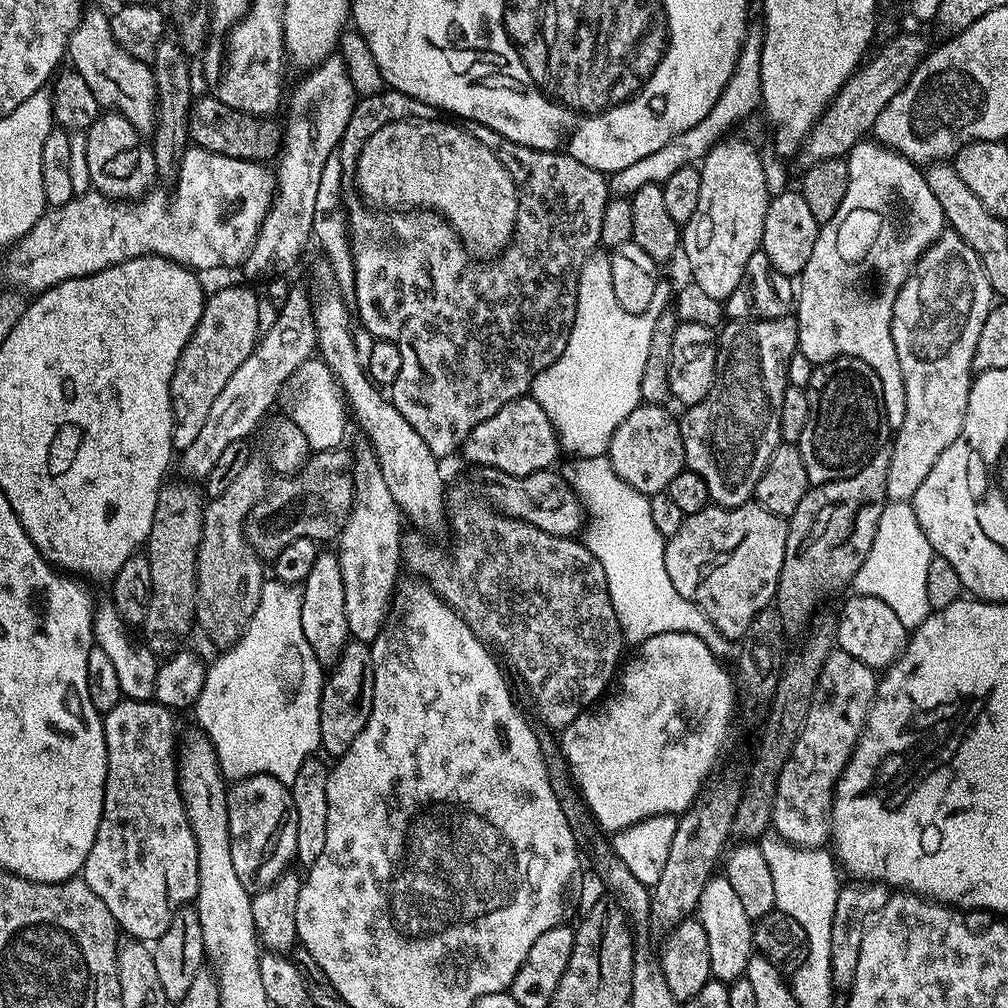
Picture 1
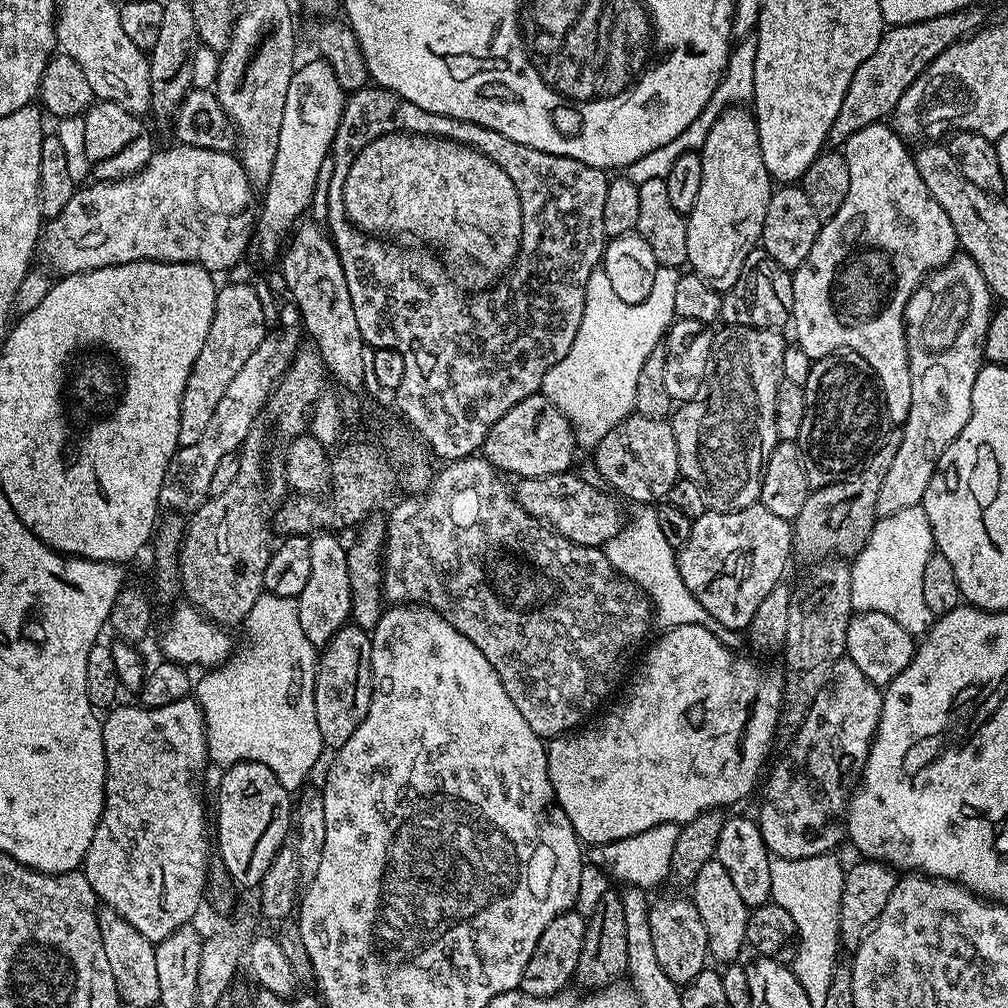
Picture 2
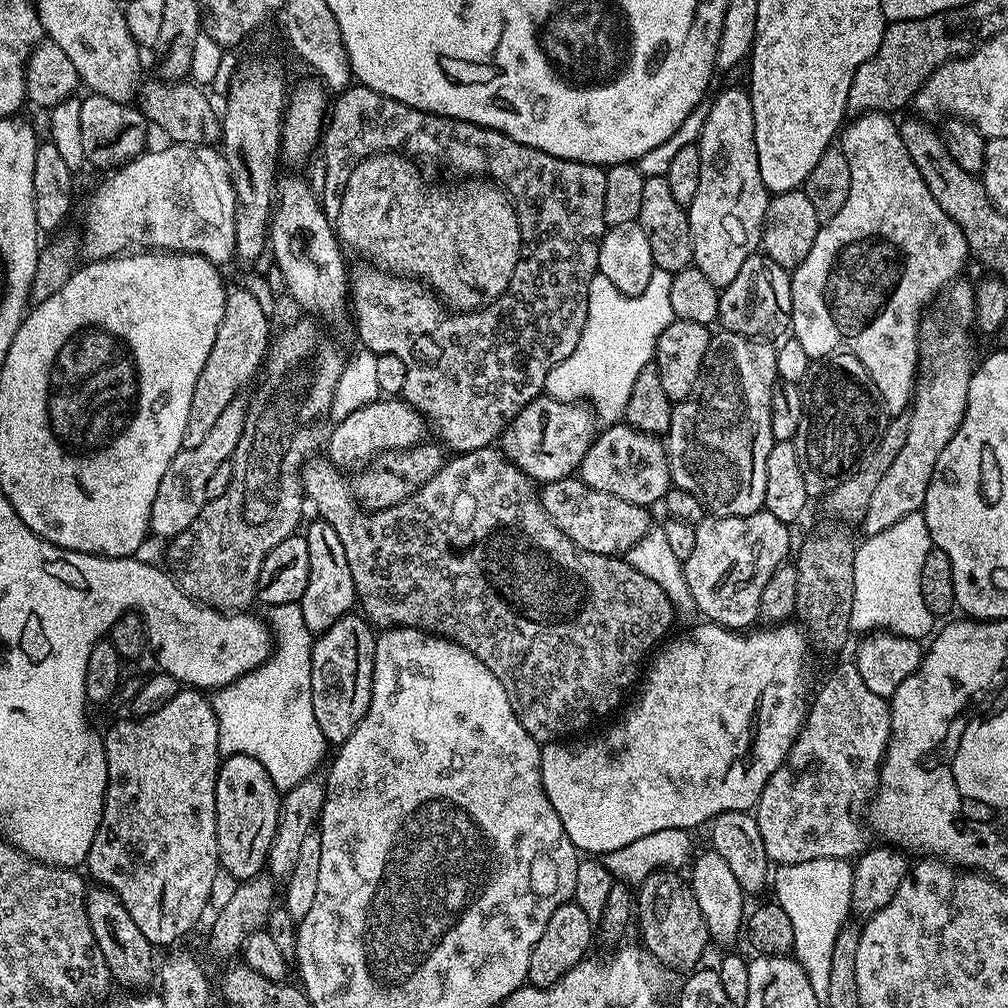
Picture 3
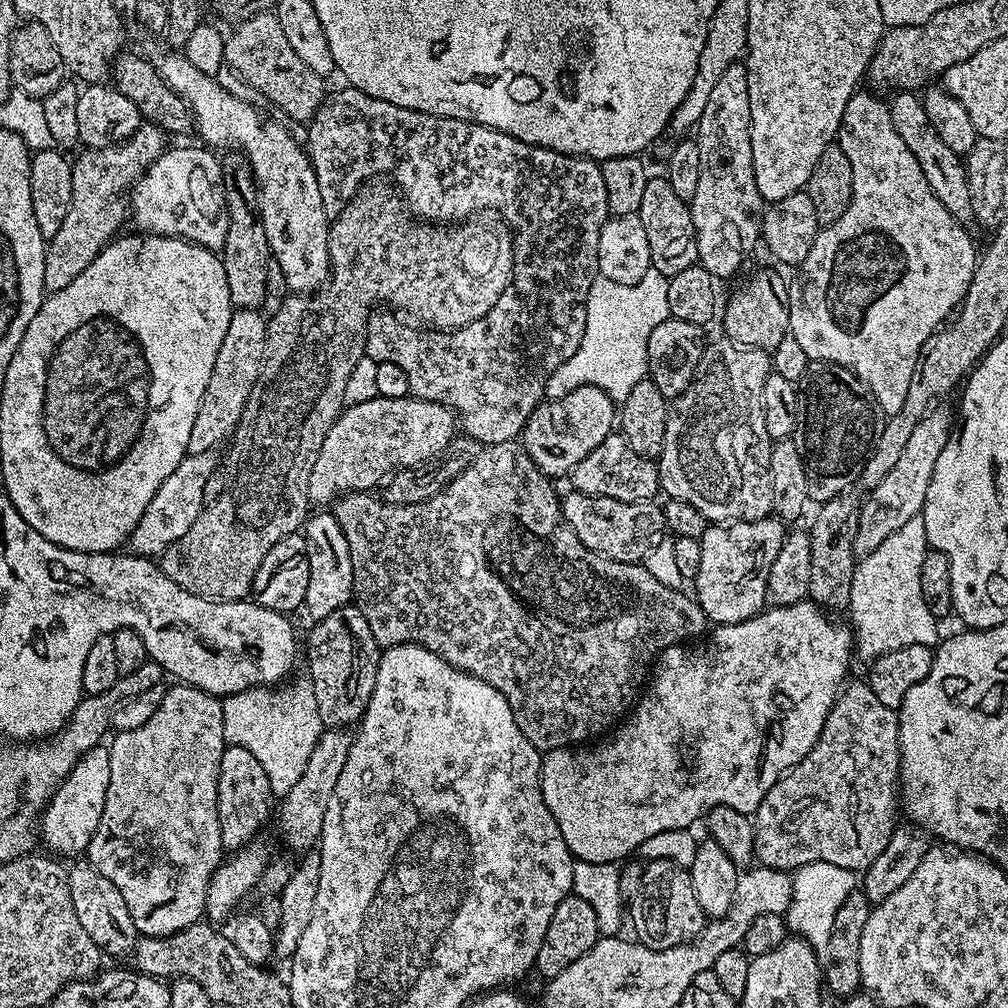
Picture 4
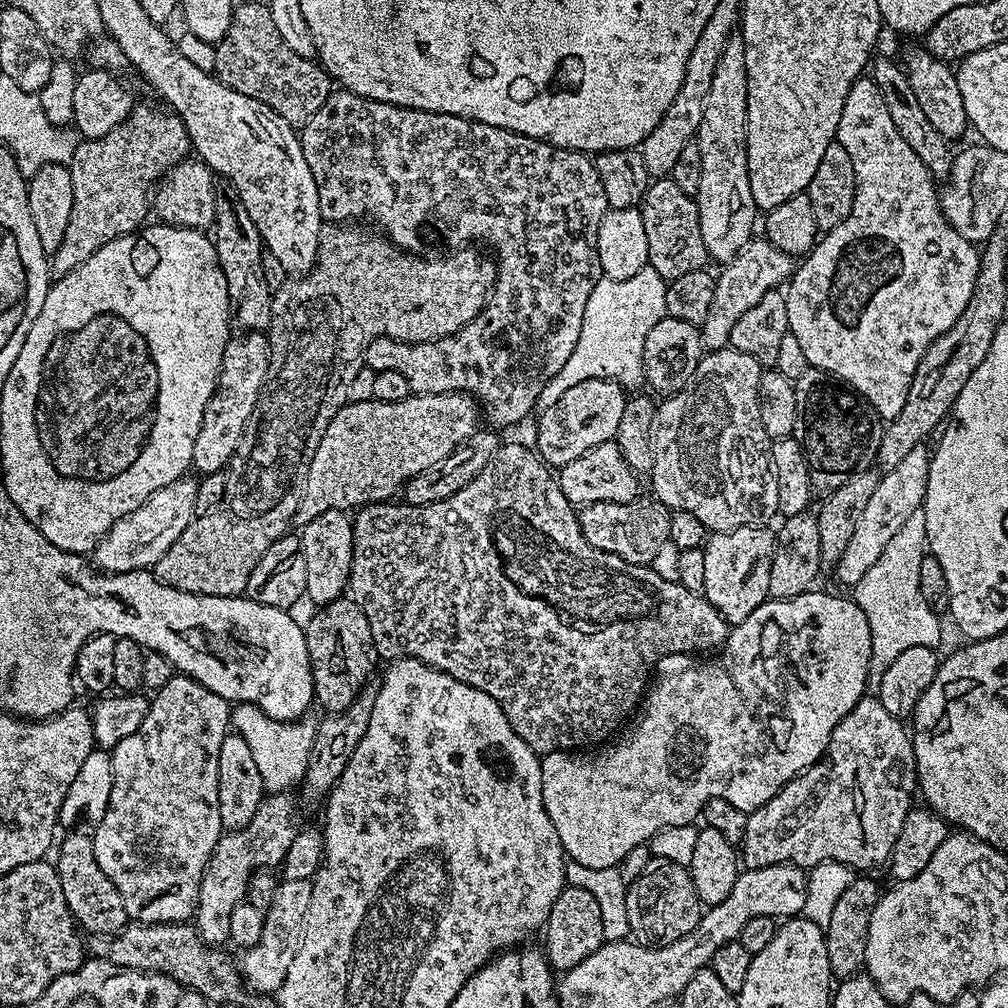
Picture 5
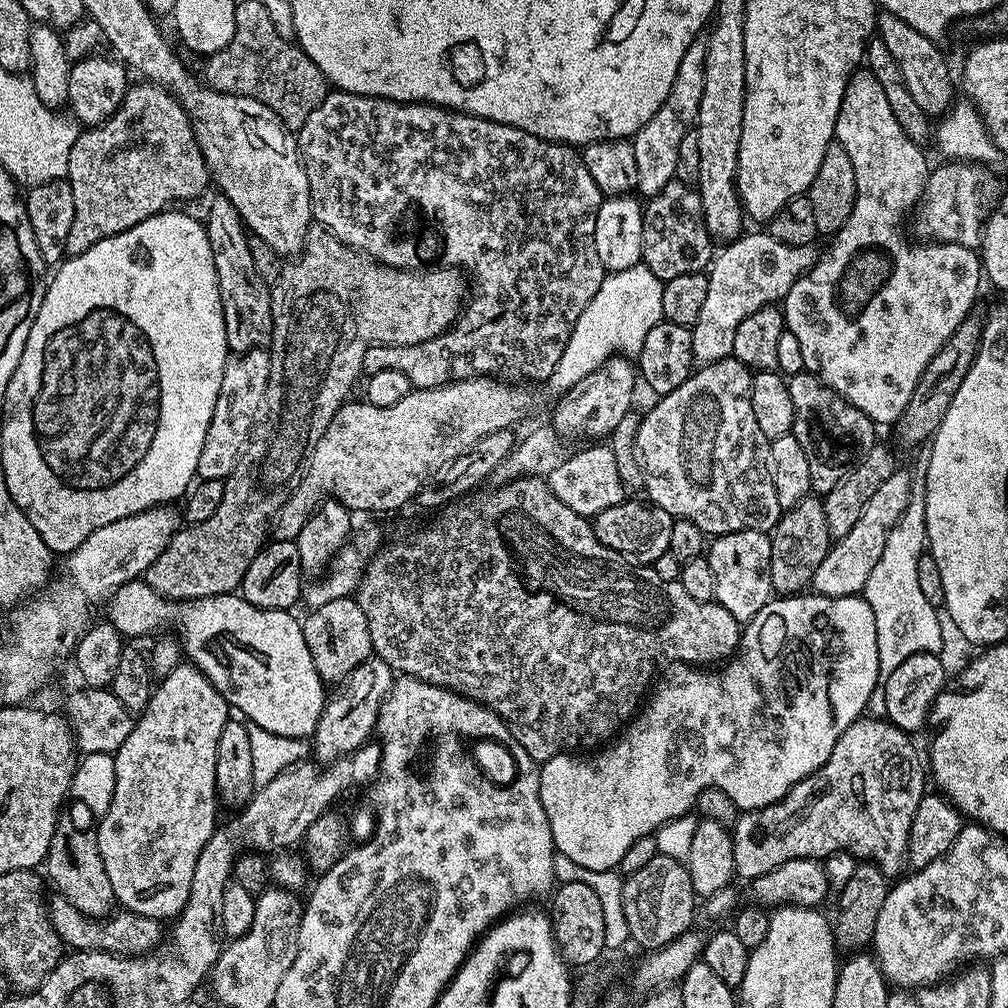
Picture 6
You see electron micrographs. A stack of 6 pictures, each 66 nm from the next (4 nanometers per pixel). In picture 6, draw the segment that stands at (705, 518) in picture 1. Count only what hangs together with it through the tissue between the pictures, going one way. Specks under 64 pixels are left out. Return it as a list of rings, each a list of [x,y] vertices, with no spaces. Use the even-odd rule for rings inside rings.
[[[742,530],[717,536],[707,545],[706,557],[714,572],[715,603],[721,604],[734,618],[747,622],[773,599],[770,582],[772,537],[766,532]]]

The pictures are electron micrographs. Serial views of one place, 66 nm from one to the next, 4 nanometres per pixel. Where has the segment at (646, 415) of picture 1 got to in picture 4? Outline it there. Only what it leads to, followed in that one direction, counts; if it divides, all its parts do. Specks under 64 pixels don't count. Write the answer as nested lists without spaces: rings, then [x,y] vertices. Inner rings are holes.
[[[622,434],[607,436],[578,466],[574,466],[570,473],[571,487],[582,494],[591,496],[605,496],[618,498],[618,502],[642,502],[643,500],[655,501],[660,487],[660,470],[655,459],[640,455],[628,444]]]

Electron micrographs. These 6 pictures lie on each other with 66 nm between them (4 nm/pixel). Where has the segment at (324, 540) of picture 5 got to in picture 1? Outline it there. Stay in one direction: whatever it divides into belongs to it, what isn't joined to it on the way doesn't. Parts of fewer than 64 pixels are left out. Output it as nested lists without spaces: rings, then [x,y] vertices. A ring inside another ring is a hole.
[[[317,551],[314,558],[314,570],[302,585],[302,631],[306,633],[306,642],[314,650],[314,658],[322,666],[334,666],[340,660],[342,650],[348,643],[348,623],[346,622],[346,586],[342,580],[340,557],[335,551]]]

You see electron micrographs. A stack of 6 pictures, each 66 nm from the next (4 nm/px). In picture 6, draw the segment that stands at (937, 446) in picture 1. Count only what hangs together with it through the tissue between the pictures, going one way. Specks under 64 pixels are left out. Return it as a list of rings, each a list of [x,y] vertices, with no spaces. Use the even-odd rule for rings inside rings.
[[[898,470],[878,486],[877,492],[866,502],[866,510],[862,510],[862,518],[854,522],[850,534],[839,537],[828,549],[826,558],[822,558],[822,566],[814,570],[810,588],[817,596],[854,596],[863,593],[866,586],[866,578],[870,578],[870,570],[882,558],[882,550],[886,546],[886,538],[890,530],[902,518],[906,506],[910,502],[910,494],[914,477],[904,470]]]

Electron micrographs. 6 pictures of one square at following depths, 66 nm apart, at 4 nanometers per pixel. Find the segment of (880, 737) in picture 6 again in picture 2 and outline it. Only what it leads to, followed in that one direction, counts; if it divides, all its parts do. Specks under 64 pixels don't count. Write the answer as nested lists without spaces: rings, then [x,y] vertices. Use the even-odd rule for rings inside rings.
[[[847,658],[834,662],[830,678],[818,690],[818,698],[810,706],[804,719],[804,725],[796,731],[787,745],[788,756],[784,756],[767,773],[762,784],[764,801],[760,804],[758,815],[759,828],[765,845],[773,857],[810,858],[831,853],[846,836],[845,816],[848,801],[858,783],[858,777],[864,770],[864,759],[876,737],[876,727],[882,714],[884,694],[877,688],[854,662]]]

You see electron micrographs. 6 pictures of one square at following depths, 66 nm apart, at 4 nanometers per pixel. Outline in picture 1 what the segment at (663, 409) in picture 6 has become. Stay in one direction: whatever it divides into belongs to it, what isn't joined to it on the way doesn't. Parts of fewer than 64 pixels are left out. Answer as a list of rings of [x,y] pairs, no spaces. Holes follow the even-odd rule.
[[[785,318],[783,320],[738,320],[725,323],[719,329],[718,343],[716,345],[716,377],[712,379],[712,385],[706,394],[706,398],[702,402],[691,405],[685,411],[688,413],[685,416],[681,415],[679,417],[682,446],[684,447],[684,463],[687,471],[697,472],[702,478],[702,482],[706,482],[708,498],[713,505],[722,508],[736,508],[739,504],[747,504],[753,499],[758,478],[762,478],[762,474],[766,470],[774,450],[780,447],[782,443],[780,439],[780,410],[782,408],[784,391],[790,387],[788,382],[788,363],[797,351],[798,330],[796,329],[796,321],[792,318]]]

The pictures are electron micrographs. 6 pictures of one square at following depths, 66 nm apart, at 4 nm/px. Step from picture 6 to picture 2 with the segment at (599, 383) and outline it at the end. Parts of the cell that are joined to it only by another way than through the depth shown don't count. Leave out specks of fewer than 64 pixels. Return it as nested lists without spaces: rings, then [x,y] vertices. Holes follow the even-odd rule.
[[[537,394],[522,398],[522,402],[510,406],[510,410],[506,410],[506,414],[502,414],[502,418],[490,426],[482,455],[501,473],[513,472],[513,477],[523,478],[569,471],[573,467],[572,455],[576,451],[578,445],[572,423],[543,394]]]

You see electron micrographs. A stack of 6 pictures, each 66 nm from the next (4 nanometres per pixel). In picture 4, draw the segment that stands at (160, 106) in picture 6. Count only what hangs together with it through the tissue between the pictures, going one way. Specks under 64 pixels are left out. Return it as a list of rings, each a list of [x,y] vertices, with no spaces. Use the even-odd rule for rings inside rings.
[[[144,122],[138,130],[134,130],[134,134],[130,134],[130,138],[126,138],[122,143],[105,148],[90,148],[81,151],[80,157],[75,157],[72,165],[70,210],[66,210],[66,218],[58,229],[58,234],[54,234],[54,238],[47,241],[44,249],[45,293],[51,294],[58,290],[66,290],[66,286],[70,286],[70,282],[74,282],[74,278],[78,278],[78,274],[82,274],[82,270],[86,270],[86,266],[94,262],[94,258],[104,249],[105,244],[121,231],[119,228],[123,226],[124,220],[126,224],[126,217],[130,212],[130,204],[125,197],[129,195],[132,185],[140,179],[144,169],[164,153],[166,150],[164,140],[166,140],[166,133],[157,124]]]

